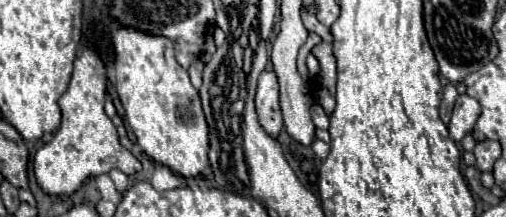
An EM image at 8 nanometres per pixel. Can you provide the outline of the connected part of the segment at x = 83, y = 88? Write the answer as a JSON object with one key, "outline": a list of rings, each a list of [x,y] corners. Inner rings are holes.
{"outline":[[[82,49],[74,61],[72,81],[58,101],[62,123],[54,137],[44,143],[34,157],[34,175],[46,195],[72,195],[82,187],[86,179],[108,173],[114,167],[126,175],[136,175],[142,169],[140,161],[120,145],[116,127],[104,113],[104,97],[106,67],[94,51]]]}

